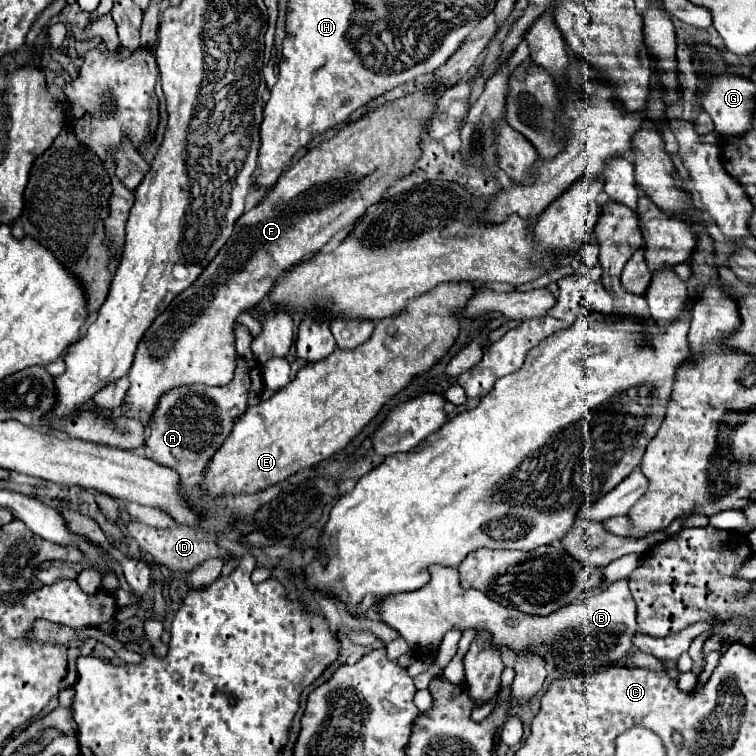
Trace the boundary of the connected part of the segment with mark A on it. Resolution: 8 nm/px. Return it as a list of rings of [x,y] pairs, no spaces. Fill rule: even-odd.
[[[236,325],[234,335],[236,335],[236,373],[228,385],[224,387],[196,385],[190,389],[180,387],[166,393],[156,407],[150,425],[152,433],[144,445],[144,457],[158,461],[160,465],[166,465],[170,469],[176,469],[180,481],[204,471],[210,457],[228,437],[232,429],[232,421],[246,411],[248,399],[260,395],[264,389],[262,369],[250,351],[250,343],[252,343],[250,331],[244,325]]]

